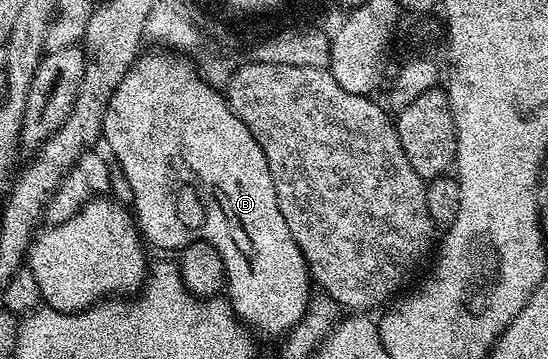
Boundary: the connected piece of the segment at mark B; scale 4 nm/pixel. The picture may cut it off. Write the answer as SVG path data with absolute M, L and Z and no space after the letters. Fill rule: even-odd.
M148 51L141 52L140 56L137 57L136 61L130 67L130 71L126 75L126 79L122 79L122 83L118 83L118 91L114 91L114 99L110 101L110 107L106 113L106 119L104 120L104 131L102 134L103 140L106 142L108 140L108 145L112 148L111 156L114 158L116 156L116 161L120 164L121 169L124 171L125 177L128 179L128 189L132 192L132 205L131 208L134 210L134 220L139 228L141 238L149 246L152 245L156 249L168 249L173 245L176 251L184 249L190 243L195 241L205 241L210 243L210 247L214 247L214 251L218 251L218 255L222 255L222 263L224 264L224 276L226 278L226 297L227 300L232 302L232 311L244 322L245 325L251 327L261 338L264 337L277 337L277 339L283 338L287 334L289 329L294 328L299 321L304 317L304 312L308 309L308 303L310 298L314 293L314 282L310 276L310 270L306 259L302 255L302 251L298 247L298 243L294 243L294 235L290 235L290 227L286 227L286 219L282 219L282 211L278 207L278 195L274 191L274 179L270 175L270 167L266 163L266 155L262 155L262 147L258 147L256 142L256 136L248 130L246 123L242 123L242 119L238 119L238 115L234 115L234 111L228 105L228 98L219 88L208 84L201 73L199 68L192 66L190 62L187 61L187 56L175 55L168 51L156 51L160 53L148 53Z

